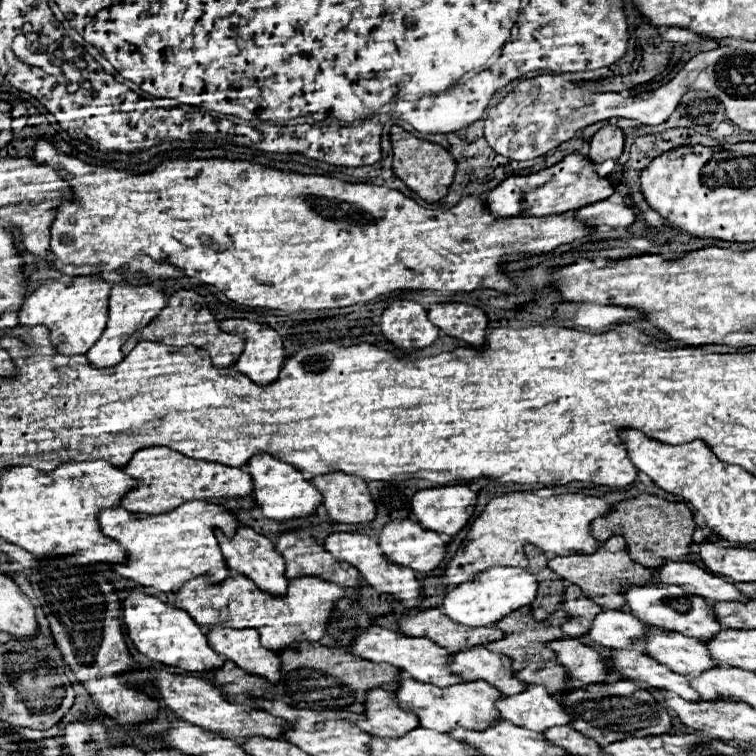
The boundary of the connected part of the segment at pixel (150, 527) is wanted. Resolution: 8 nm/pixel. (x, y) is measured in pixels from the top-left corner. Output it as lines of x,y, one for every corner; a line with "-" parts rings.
187,501
185,505
161,515
129,513
123,507
103,509
99,513
99,525
107,537
121,543
129,553
127,563
113,565
115,573
133,579
143,587
175,591
193,577
209,577
211,585
219,585
219,581
229,577
229,567
219,549
215,529
221,529
227,537
233,537
239,527
239,519
225,505

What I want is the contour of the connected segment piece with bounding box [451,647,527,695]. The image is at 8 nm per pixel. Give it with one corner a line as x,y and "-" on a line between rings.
473,647
455,653
451,669
465,681
487,681
501,689
503,695
517,695
527,683
515,677
511,663
513,661
507,655
491,653
485,647

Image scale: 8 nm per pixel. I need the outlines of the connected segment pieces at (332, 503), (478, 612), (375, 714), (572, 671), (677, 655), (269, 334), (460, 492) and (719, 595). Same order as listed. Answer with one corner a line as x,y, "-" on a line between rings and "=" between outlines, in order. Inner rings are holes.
327,473
311,481
323,493
323,505
337,523
369,523
375,519
375,501
361,477
=
495,565
489,571
477,573
473,581
467,581
463,585
453,587
443,601
443,613
461,623
461,625
471,625
471,627
491,627
497,621
501,621
505,615
517,611
519,607
531,605
537,597
539,581
535,579
533,573
527,569
519,567
501,567
=
371,689
367,693
367,711
363,717
357,725
373,737
403,737
413,727
419,727
413,713
405,713
393,701
393,693
385,689
=
559,639
551,641
549,647
557,653
557,663
561,663
569,677
583,683
605,683
607,665
605,657
595,647
581,643
579,639
=
651,627
647,631
645,653
649,653
649,657
667,665
675,673
691,677
719,667
719,663
713,661
705,641
685,637
681,633
669,633
657,627
=
229,319
221,329
245,339
245,349
235,363
237,371
253,379
257,385
269,385
279,377
285,353
281,335
275,329
247,319
=
449,485
417,491
413,497
413,513
437,533
457,535
471,519
477,505
477,495
467,485
=
665,561
661,569
653,571
653,575
659,583
679,585
689,593
701,595
709,601
749,601
733,583
689,561

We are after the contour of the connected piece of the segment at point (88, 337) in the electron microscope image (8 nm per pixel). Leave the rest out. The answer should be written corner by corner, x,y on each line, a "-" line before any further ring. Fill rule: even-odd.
75,277
73,285
41,285
23,303
19,311
19,325
35,327
45,325
49,339
61,355
83,355
103,333
107,323
107,299
111,283
99,277

